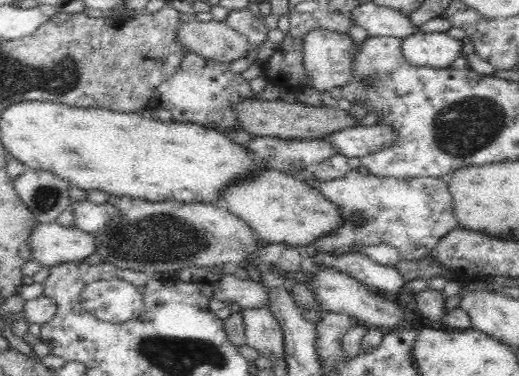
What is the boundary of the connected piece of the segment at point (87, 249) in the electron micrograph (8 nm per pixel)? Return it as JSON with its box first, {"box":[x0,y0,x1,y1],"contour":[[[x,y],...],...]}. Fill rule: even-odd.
{"box":[27,222,95,265],"contour":[[[38,222],[29,237],[27,246],[31,260],[39,265],[59,265],[71,261],[85,261],[95,251],[95,236],[75,226],[56,222]]]}

